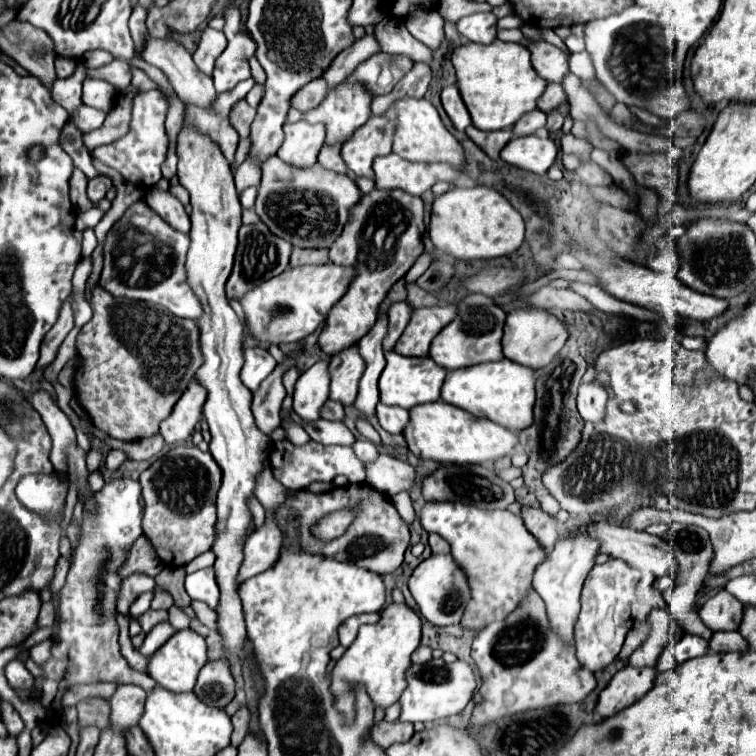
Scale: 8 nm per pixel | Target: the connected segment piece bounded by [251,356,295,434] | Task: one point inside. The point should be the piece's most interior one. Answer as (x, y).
(266, 406)

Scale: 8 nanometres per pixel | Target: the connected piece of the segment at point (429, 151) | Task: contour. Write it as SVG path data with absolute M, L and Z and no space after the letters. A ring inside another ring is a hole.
M401 98L393 102L389 108L395 112L395 136L393 136L393 152L399 156L405 156L407 160L415 162L427 162L427 160L437 160L437 162L449 162L455 168L463 166L463 148L455 140L455 136L443 126L439 112L435 106L425 100L425 98Z

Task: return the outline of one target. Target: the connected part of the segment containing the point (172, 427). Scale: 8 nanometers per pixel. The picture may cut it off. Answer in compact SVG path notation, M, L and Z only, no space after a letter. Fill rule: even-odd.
M191 380L189 388L175 404L171 416L161 422L159 434L163 436L165 444L185 442L193 434L195 424L201 418L203 402L205 402L205 388L199 386L197 380Z

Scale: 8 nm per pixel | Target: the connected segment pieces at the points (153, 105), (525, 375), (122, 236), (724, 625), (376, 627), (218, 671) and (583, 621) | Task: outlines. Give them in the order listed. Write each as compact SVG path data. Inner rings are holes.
M161 90L137 92L131 110L133 110L133 118L129 124L129 132L109 146L95 148L91 154L105 166L117 170L127 182L141 188L151 188L161 180L161 164L167 154L169 140L165 134L165 118L169 110L169 98Z
M507 358L499 362L485 362L469 368L459 368L447 374L441 390L441 400L453 406L461 406L479 418L489 418L513 432L519 432L533 424L533 404L537 400L535 372Z
M135 202L113 224L105 240L105 266L99 284L113 296L145 300L165 306L177 318L199 318L201 304L185 280L189 236L173 230L145 202Z
M721 590L709 600L705 600L705 604L699 608L697 614L703 620L703 624L709 626L713 632L719 630L737 632L743 616L743 604L725 590Z
M391 604L381 612L377 624L361 626L359 636L347 648L347 652L337 660L333 668L331 692L335 698L337 712L347 724L355 720L355 688L363 686L375 708L389 708L395 704L405 688L405 670L409 668L411 652L421 642L421 618L407 604Z
M227 660L207 662L199 672L193 692L207 706L225 708L235 696L235 680L229 672L229 662Z
M611 558L605 564L597 564L589 572L583 584L581 612L575 624L575 648L577 648L579 662L591 672L597 672L609 666L621 652L625 636L631 628L629 606L631 606L631 598L637 582L639 582L639 570L635 570L633 566L617 558Z

